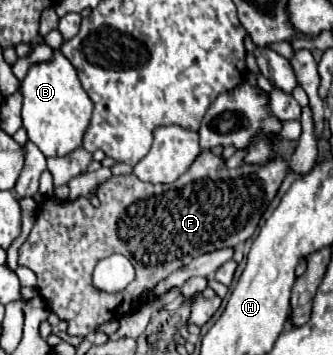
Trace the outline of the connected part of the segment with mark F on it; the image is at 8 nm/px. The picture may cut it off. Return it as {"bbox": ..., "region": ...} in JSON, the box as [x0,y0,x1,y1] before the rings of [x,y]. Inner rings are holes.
{"bbox":[19,151,289,337],"region":[[[201,151],[195,163],[187,169],[187,173],[175,183],[153,185],[153,183],[139,181],[135,175],[123,175],[123,177],[113,175],[97,189],[97,197],[101,201],[97,209],[85,197],[79,197],[75,201],[65,201],[65,203],[57,199],[43,201],[27,241],[19,249],[19,265],[29,267],[37,275],[39,293],[49,303],[51,311],[55,311],[59,319],[69,321],[67,333],[87,337],[99,325],[113,319],[121,319],[123,315],[131,313],[129,311],[131,307],[143,303],[145,297],[153,291],[153,287],[161,279],[169,277],[175,269],[181,269],[181,265],[187,265],[195,257],[211,253],[215,249],[235,247],[239,243],[245,243],[255,233],[259,219],[263,217],[273,197],[277,195],[279,185],[287,173],[289,173],[289,163],[283,157],[273,157],[263,165],[245,163],[237,169],[229,169],[225,165],[225,159],[221,159],[219,155],[211,151]],[[113,253],[127,255],[137,269],[137,277],[123,291],[125,295],[121,303],[119,303],[119,293],[107,295],[93,289],[91,285],[91,275],[97,261]]]}

